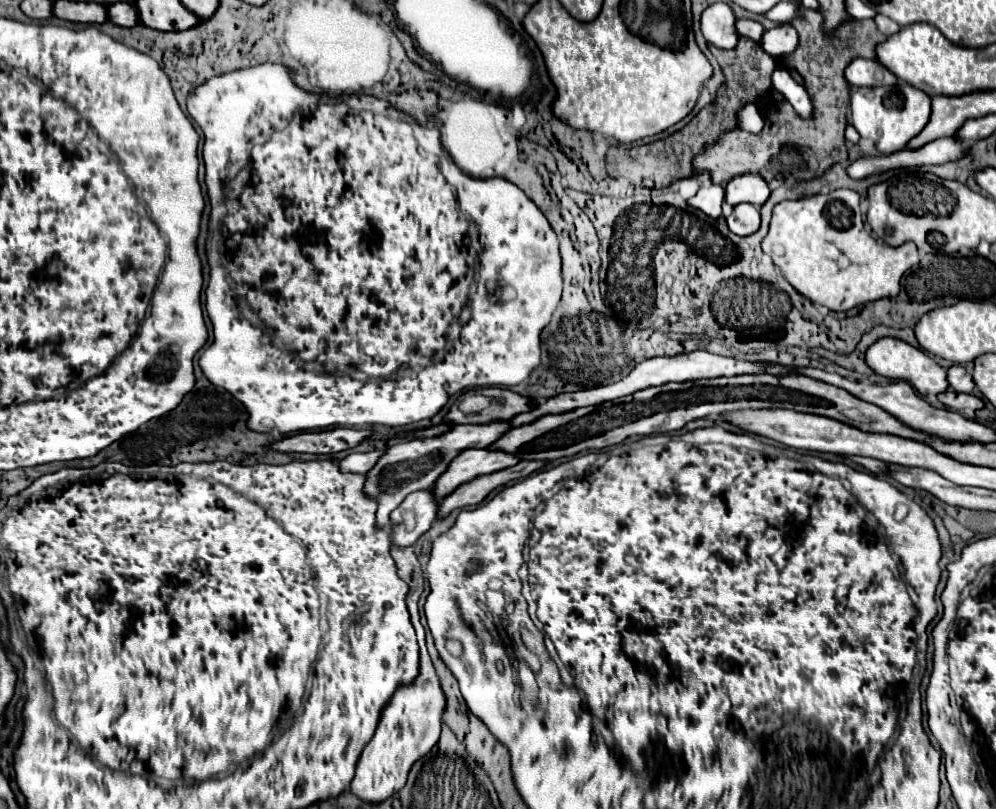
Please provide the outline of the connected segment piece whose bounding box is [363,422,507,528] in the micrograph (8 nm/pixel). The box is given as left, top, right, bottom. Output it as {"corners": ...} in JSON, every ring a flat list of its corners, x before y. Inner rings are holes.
{"corners":[[507,422,491,424,471,424,471,426,453,426,449,432,427,438,427,440,405,440,387,448,377,464,365,474,363,494,377,502,377,526,383,528,389,524,389,514,405,500,407,494,415,490,427,490,437,480,437,476,447,468,447,464,467,448,487,448,493,440,499,438,499,432,507,432]]}

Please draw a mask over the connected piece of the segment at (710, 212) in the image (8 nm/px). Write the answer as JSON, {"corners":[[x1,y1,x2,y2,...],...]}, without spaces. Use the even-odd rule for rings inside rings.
{"corners":[[703,186,693,198,689,198,689,206,705,212,709,218,719,218,721,216,721,204,723,204,723,186]]}

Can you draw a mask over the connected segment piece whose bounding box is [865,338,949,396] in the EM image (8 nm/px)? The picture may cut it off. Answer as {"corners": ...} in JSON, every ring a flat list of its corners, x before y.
{"corners":[[879,338,875,344,869,346,869,350,865,352,865,362,867,366,891,380,903,380,909,382,921,396,929,396,929,394,941,394,943,390,947,390,947,378,945,378,945,368,941,368,933,358,929,358,923,350,899,340,899,338]]}

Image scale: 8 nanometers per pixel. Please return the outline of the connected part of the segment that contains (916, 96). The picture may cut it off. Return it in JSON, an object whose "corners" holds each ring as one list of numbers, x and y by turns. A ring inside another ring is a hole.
{"corners":[[909,84,879,86,879,88,855,88,851,92,851,124,857,128,861,138,875,142,879,154,891,154,903,150,911,138,915,138,931,114,931,96]]}

